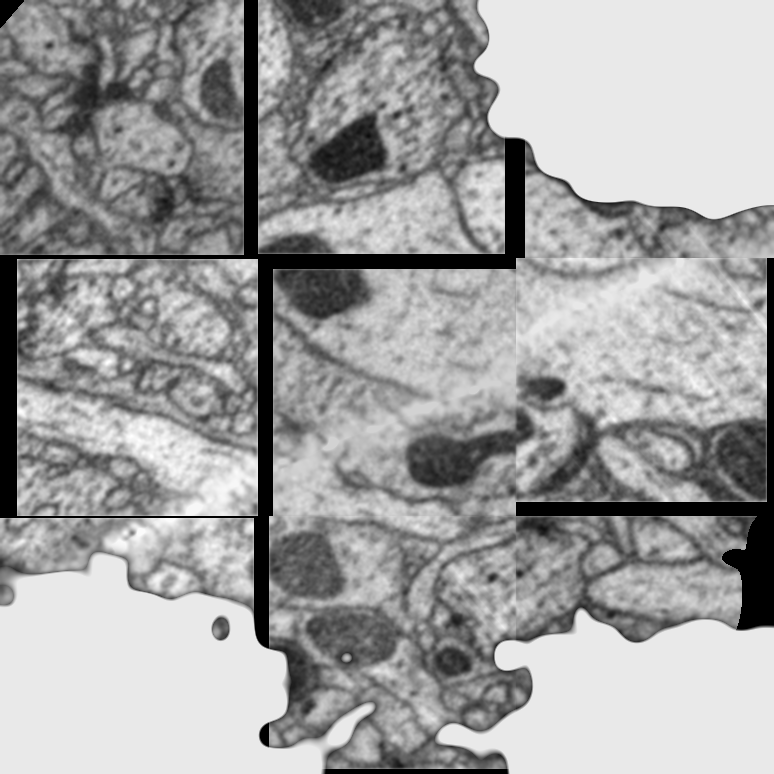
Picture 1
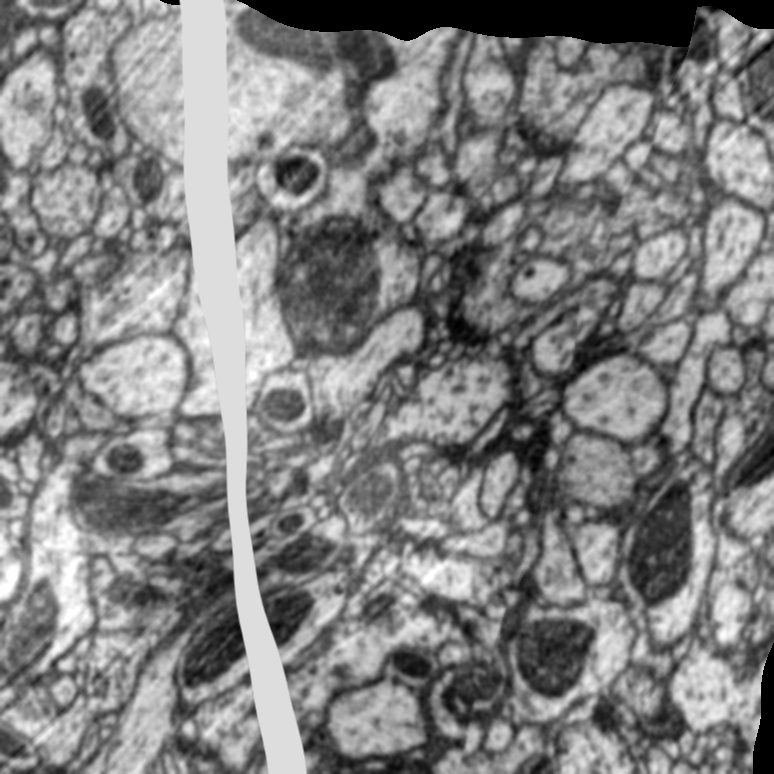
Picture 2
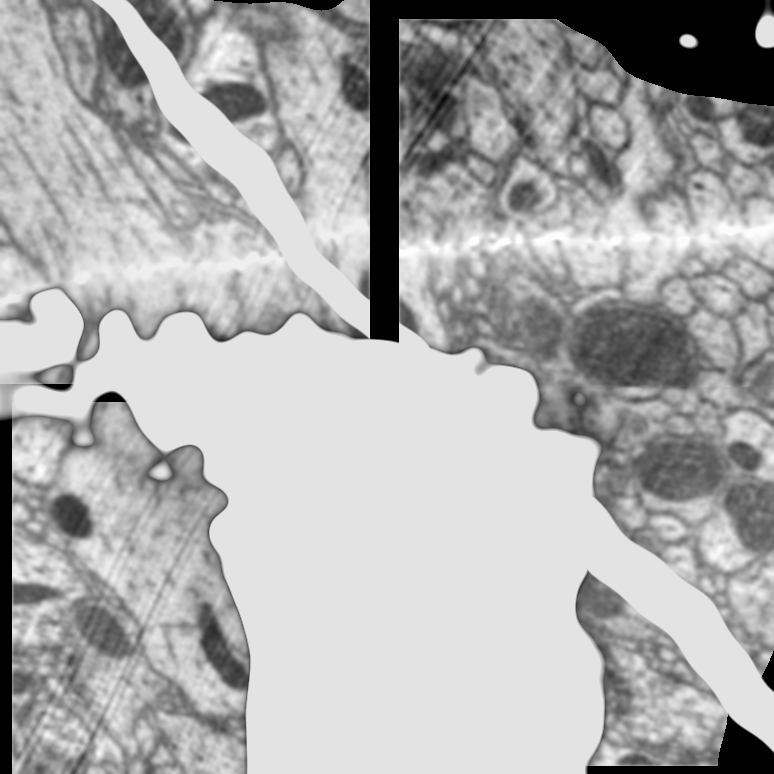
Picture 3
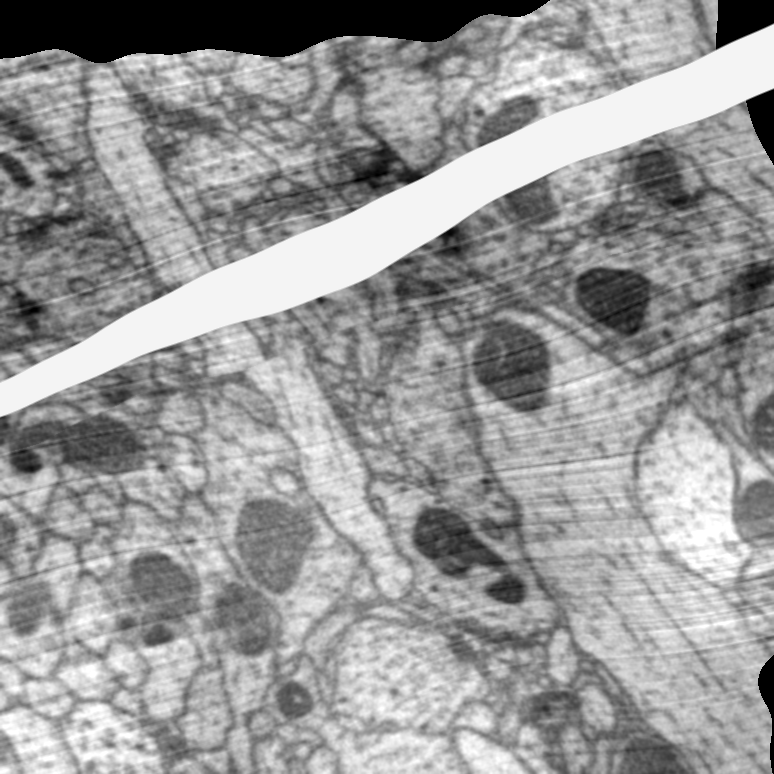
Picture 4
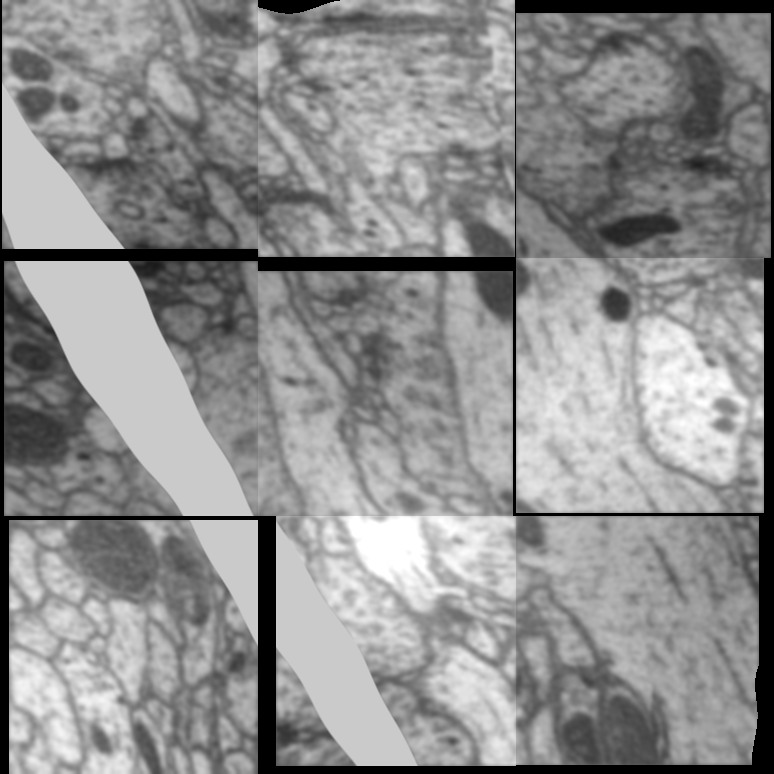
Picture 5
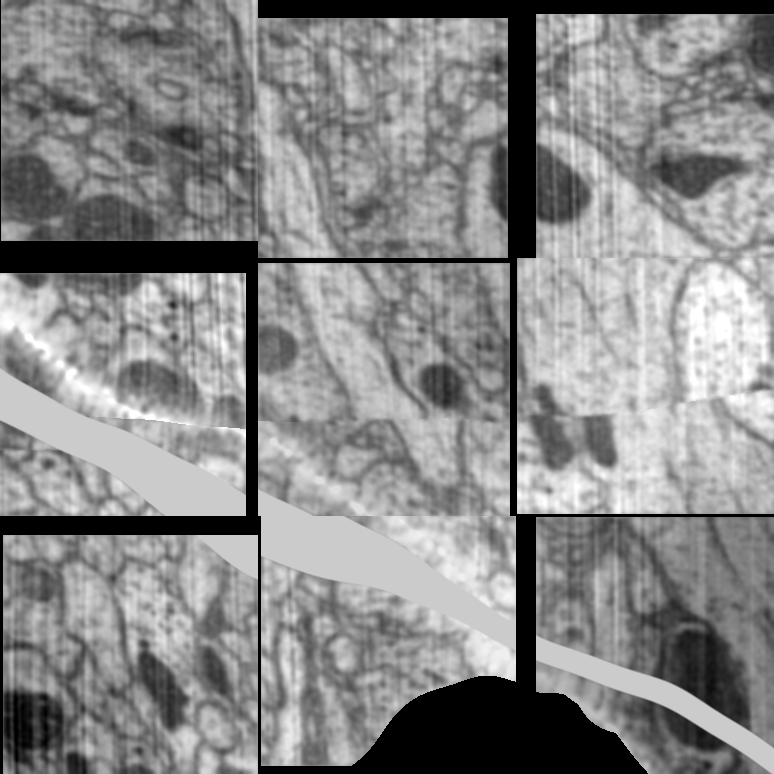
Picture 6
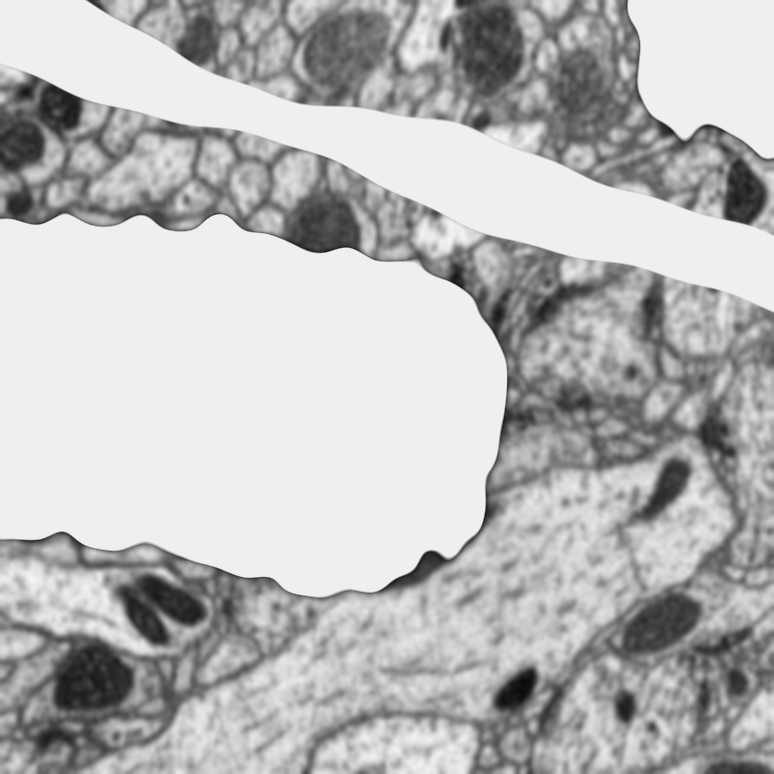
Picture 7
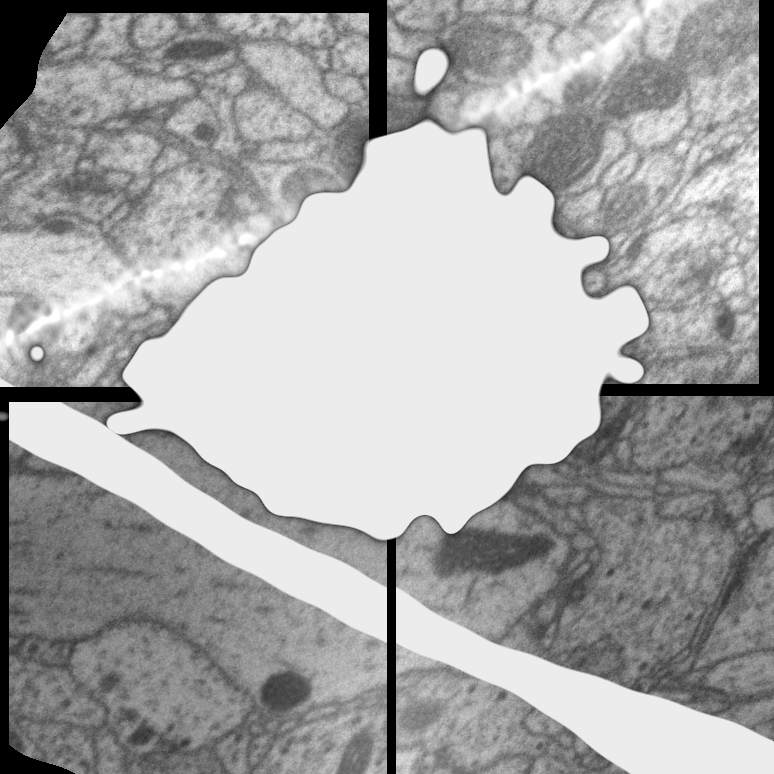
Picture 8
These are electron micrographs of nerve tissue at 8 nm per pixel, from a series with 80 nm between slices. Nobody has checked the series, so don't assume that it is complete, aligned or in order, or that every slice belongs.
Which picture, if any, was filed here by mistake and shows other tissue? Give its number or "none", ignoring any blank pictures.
2

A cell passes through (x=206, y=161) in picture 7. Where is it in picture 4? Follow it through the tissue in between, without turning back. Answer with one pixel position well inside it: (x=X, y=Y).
(x=46, y=697)

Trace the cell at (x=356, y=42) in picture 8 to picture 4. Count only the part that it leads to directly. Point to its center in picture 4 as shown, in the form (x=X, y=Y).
(x=87, y=675)

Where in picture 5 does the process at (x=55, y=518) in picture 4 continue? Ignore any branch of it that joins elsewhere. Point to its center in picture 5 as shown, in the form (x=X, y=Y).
(x=13, y=506)

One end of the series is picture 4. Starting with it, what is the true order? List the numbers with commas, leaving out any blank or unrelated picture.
4, 1, 6, 5, 8, 3, 7

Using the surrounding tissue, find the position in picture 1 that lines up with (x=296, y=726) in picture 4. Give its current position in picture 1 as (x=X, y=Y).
(x=469, y=678)

